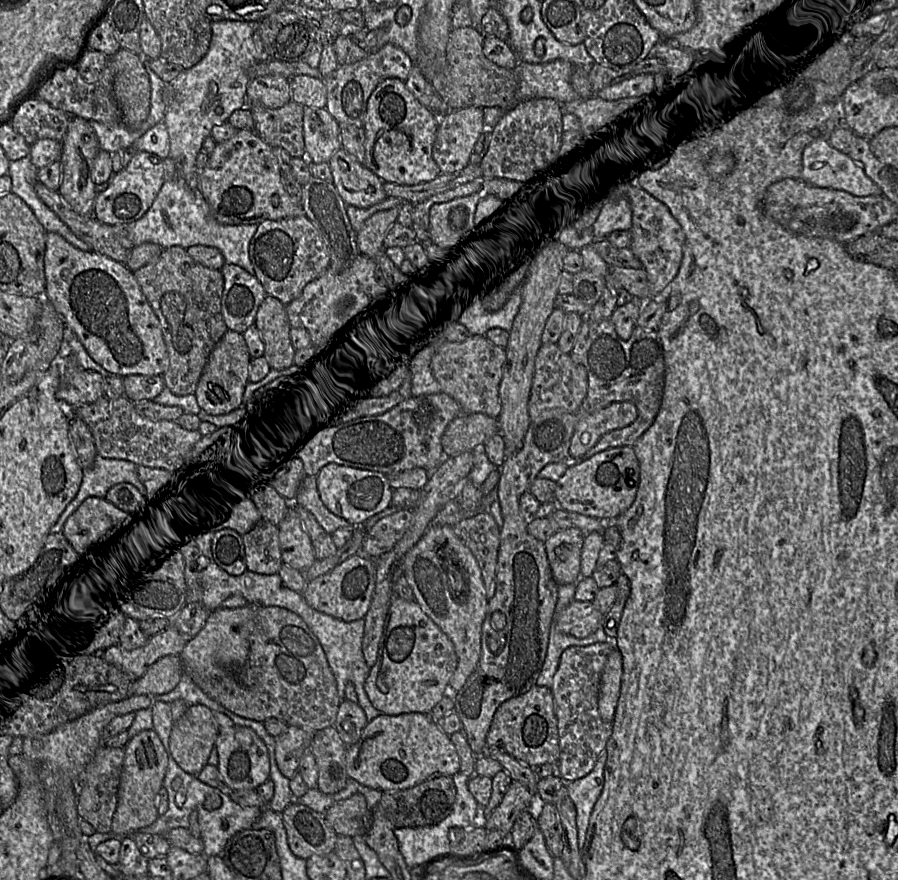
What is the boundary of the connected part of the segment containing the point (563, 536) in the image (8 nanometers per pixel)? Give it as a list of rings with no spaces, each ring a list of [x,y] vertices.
[[[571,527],[557,531],[544,542],[551,572],[558,585],[576,584],[580,579],[584,536],[579,528]]]

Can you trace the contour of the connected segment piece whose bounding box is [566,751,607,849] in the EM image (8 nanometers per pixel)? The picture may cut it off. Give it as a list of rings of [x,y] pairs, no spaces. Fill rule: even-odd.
[[[603,751],[589,774],[572,782],[566,782],[567,795],[576,809],[578,843],[581,849],[586,840],[591,813],[604,787],[606,760],[606,751]]]

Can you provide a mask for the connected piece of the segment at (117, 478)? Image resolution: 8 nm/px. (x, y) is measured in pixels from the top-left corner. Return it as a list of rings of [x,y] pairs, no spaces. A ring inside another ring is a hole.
[[[97,454],[91,467],[82,469],[83,478],[77,495],[67,505],[51,533],[62,533],[67,518],[88,497],[104,498],[110,488],[119,483],[133,484],[143,490],[137,474],[138,465],[127,460],[104,458]]]

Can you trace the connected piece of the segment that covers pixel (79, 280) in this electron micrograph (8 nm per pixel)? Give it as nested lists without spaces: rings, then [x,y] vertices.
[[[47,232],[44,271],[46,279],[44,299],[53,305],[66,327],[73,331],[88,355],[97,364],[119,377],[133,374],[163,376],[169,367],[169,356],[159,320],[133,272],[125,264],[95,251],[80,250],[61,235]]]

